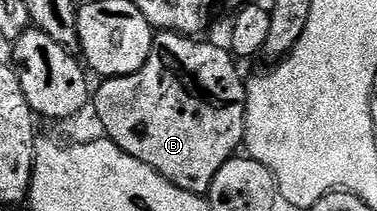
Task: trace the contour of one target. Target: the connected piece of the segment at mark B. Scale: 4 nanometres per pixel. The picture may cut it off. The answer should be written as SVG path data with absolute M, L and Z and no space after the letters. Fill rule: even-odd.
M165 31L155 32L154 45L150 49L148 59L144 63L144 67L140 67L140 71L136 71L127 77L112 77L101 82L102 86L95 88L92 93L92 110L98 116L98 121L102 124L102 129L109 140L116 143L116 147L120 147L128 155L132 155L132 159L140 159L140 163L144 163L148 167L152 167L152 171L156 171L164 179L168 179L176 187L180 187L184 191L188 191L191 195L209 194L212 187L212 179L216 179L216 171L220 171L220 167L224 167L224 163L228 163L231 157L239 152L238 148L243 148L246 139L246 91L247 82L242 82L242 73L238 70L239 62L236 60L229 48L213 45L210 41L198 41L197 36L187 35L185 33L168 33Z

